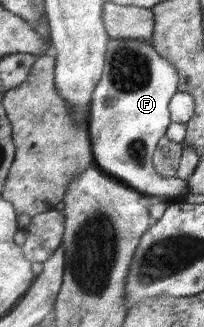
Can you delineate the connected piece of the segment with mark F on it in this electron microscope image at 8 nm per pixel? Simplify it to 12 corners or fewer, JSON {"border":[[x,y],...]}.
{"border":[[108,40],[87,126],[94,162],[149,196],[174,64],[146,40]]}

